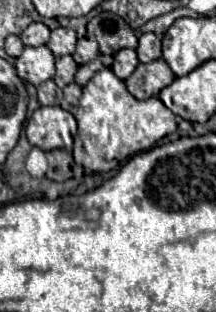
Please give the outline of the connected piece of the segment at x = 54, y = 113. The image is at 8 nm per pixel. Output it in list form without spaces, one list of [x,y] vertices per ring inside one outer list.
[[[39,106],[27,120],[25,132],[31,146],[41,150],[70,149],[77,131],[74,116],[59,106]]]

